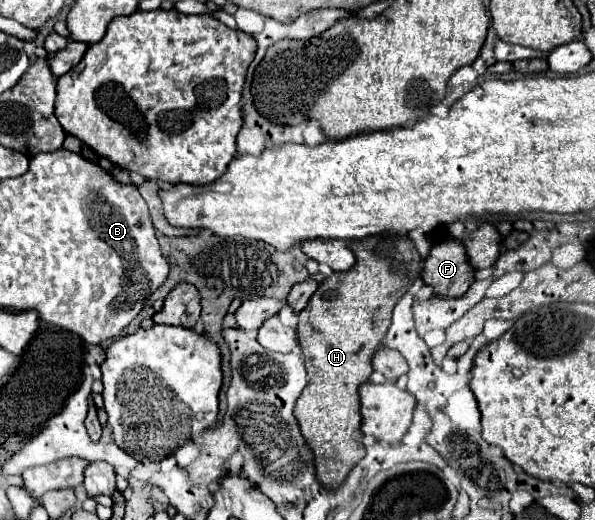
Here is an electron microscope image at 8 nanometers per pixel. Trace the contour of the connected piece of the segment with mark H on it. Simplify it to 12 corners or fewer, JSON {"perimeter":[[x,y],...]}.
{"perimeter":[[406,235],[350,241],[356,263],[300,311],[294,407],[316,479],[364,457],[358,387],[392,307],[420,279]]}

